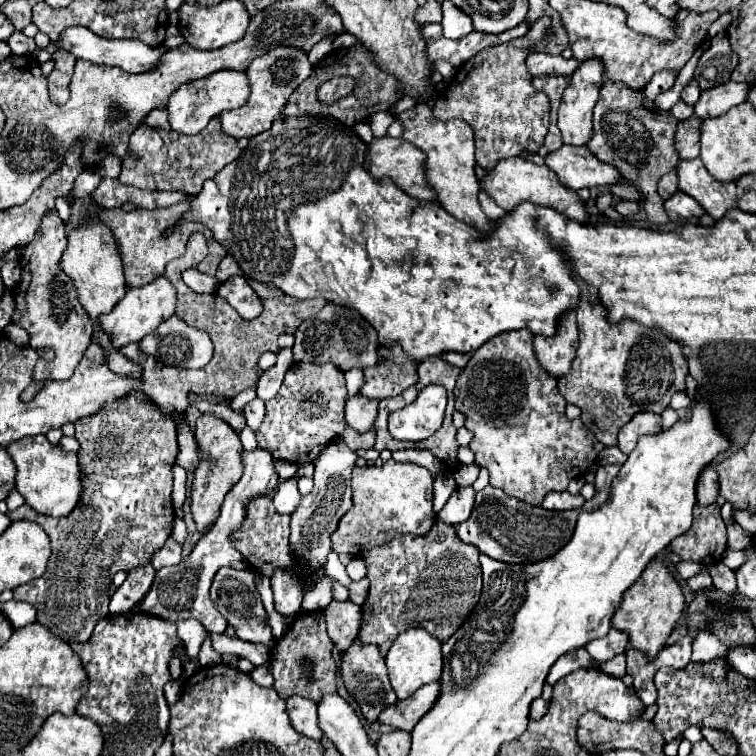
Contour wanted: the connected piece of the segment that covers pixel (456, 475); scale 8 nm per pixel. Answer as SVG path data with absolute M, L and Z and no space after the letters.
M458 464L452 470L452 478L456 480L458 486L472 486L474 480L478 478L478 472L480 468L476 464Z

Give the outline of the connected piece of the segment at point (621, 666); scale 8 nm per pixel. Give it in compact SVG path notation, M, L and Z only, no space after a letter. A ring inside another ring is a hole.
M618 654L618 656L614 656L612 660L600 664L600 670L604 670L604 672L610 674L610 676L622 678L622 676L626 674L626 658L624 658L624 654Z

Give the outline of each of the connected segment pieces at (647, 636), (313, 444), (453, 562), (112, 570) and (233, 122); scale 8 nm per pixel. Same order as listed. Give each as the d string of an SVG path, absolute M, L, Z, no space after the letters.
M654 560L650 562L650 566L646 566L642 578L634 582L630 590L626 590L622 606L618 606L618 614L614 614L612 628L626 632L630 646L640 650L648 658L648 662L652 662L658 656L658 652L666 646L666 640L670 638L674 628L678 626L682 610L684 596L678 582L660 560Z
M296 364L284 376L282 388L276 398L266 402L266 416L262 426L256 430L256 440L260 448L272 452L276 460L290 464L310 464L316 456L330 444L334 436L344 436L347 446L356 451L374 446L374 428L364 436L348 430L344 422L344 402L346 402L346 384L344 374L336 366L314 366L314 364Z
M436 522L426 536L398 534L388 544L366 552L370 594L362 606L362 642L378 644L384 656L396 636L408 628L424 628L440 642L446 642L480 598L482 572L478 556L480 550L462 542L454 528L444 522Z
M132 392L126 398L108 402L98 414L80 418L76 424L76 440L80 442L78 458L84 472L84 492L68 518L50 518L34 512L26 504L6 512L10 520L34 520L38 522L52 542L52 556L46 572L14 590L14 598L28 602L36 608L36 620L48 626L58 638L68 644L86 642L96 622L106 614L110 602L108 588L118 570L134 570L150 564L154 552L158 552L172 532L174 508L170 500L172 492L172 466L178 454L174 418L156 410L148 394Z
M280 46L280 48L270 50L264 56L256 58L246 70L252 94L250 94L248 102L242 108L226 110L226 112L220 114L222 130L226 134L230 134L232 138L252 138L252 136L256 136L260 132L270 130L272 122L278 118L278 114L286 106L290 94L300 86L302 80L306 80L306 76L310 72L312 72L312 64L308 62L308 54L298 50L298 48Z

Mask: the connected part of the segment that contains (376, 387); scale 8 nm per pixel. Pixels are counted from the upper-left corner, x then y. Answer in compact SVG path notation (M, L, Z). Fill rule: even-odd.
M378 348L378 364L372 370L364 370L364 386L358 390L360 396L372 400L392 398L402 390L414 386L418 382L416 366L418 362L410 362L406 354L398 348Z

